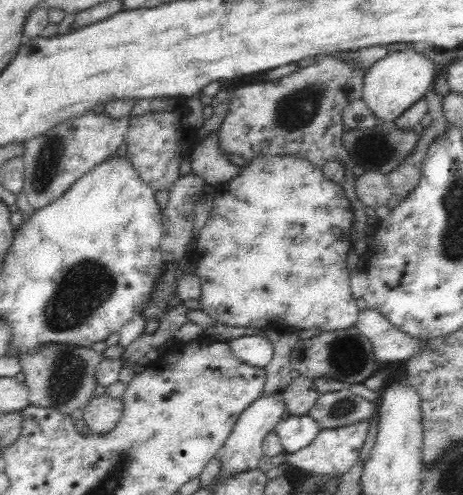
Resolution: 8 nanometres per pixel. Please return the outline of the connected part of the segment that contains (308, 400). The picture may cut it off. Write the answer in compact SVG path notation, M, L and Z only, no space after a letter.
M304 375L293 378L281 393L282 399L286 403L286 410L294 416L309 414L309 410L312 410L321 395L314 385L314 379Z

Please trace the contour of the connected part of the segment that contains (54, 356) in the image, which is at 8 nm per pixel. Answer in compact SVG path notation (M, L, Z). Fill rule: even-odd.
M47 342L40 345L33 353L17 354L21 371L25 376L25 385L29 390L29 402L34 406L52 407L67 415L78 416L83 406L92 398L92 391L97 386L95 374L103 359L101 353L94 351L90 346L76 344Z

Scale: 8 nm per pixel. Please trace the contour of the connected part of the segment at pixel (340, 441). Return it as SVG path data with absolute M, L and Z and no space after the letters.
M368 419L338 428L321 429L306 448L302 448L294 454L284 454L282 460L291 468L295 467L303 470L307 475L338 479L350 472L355 466L354 464L358 462L358 456L360 456L360 450L364 446L364 442L366 442L368 432L370 432Z

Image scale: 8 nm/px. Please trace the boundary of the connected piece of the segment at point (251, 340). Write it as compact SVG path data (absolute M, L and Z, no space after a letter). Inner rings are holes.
M263 334L240 336L228 341L227 344L236 358L263 369L270 364L274 356L273 346Z

